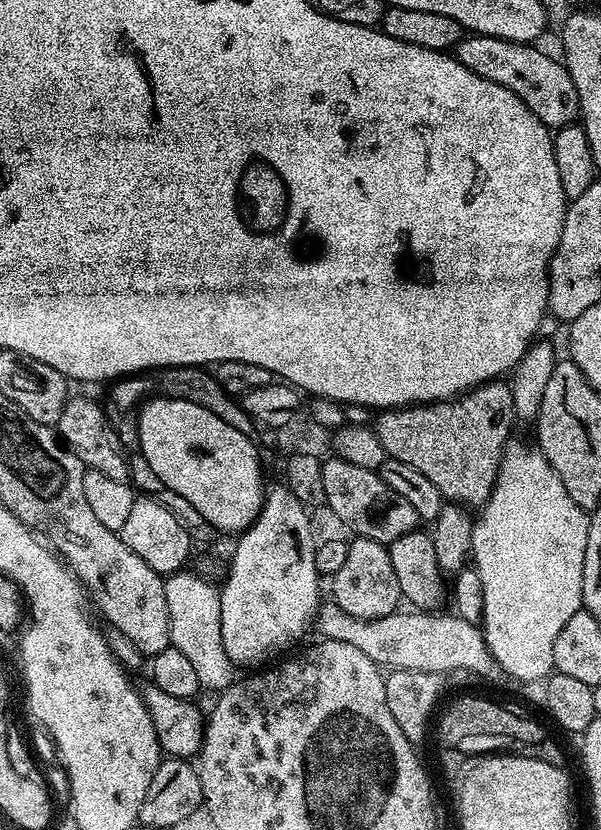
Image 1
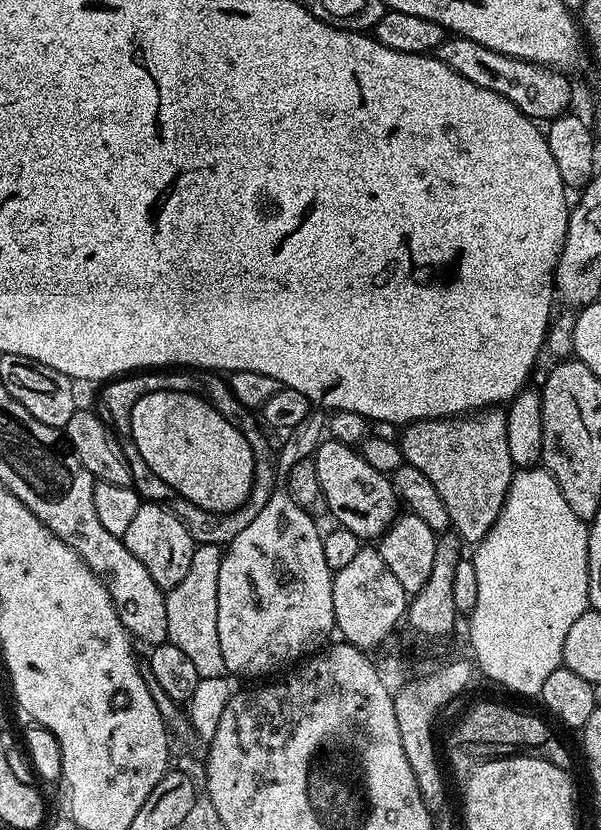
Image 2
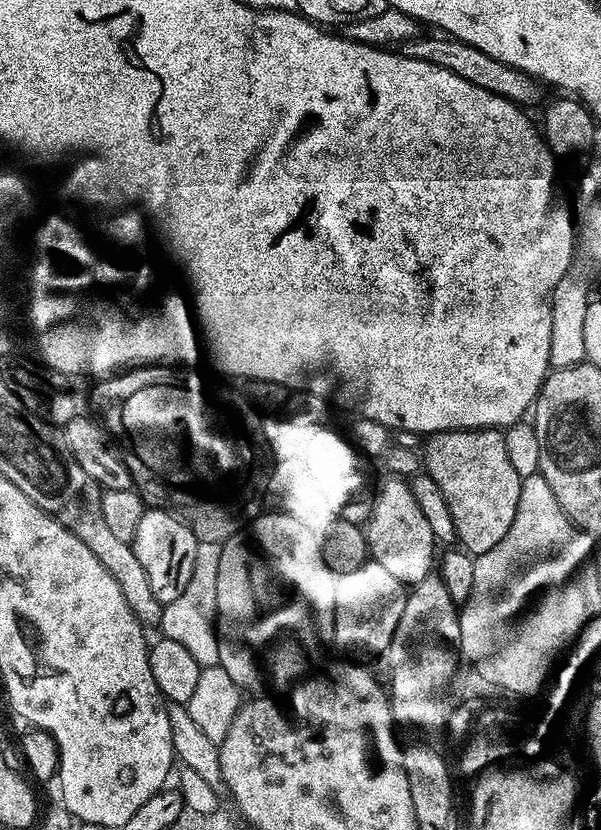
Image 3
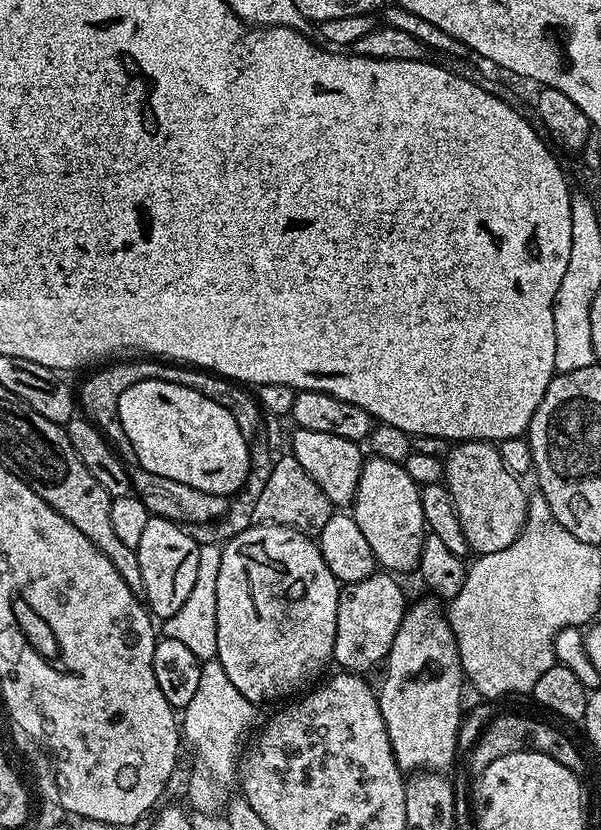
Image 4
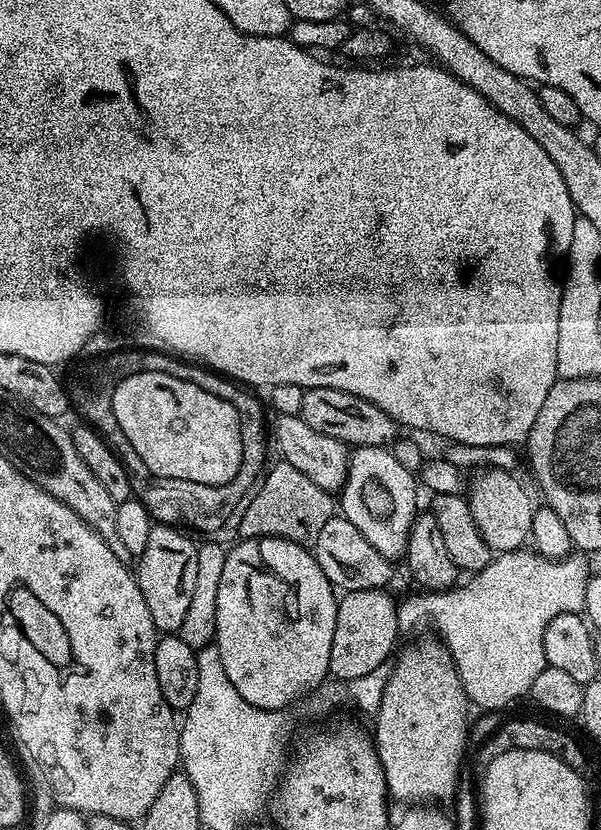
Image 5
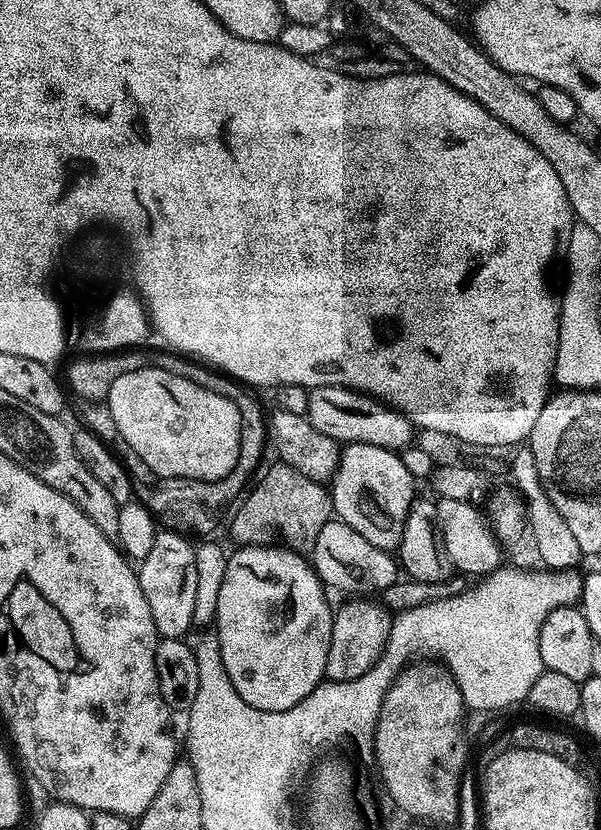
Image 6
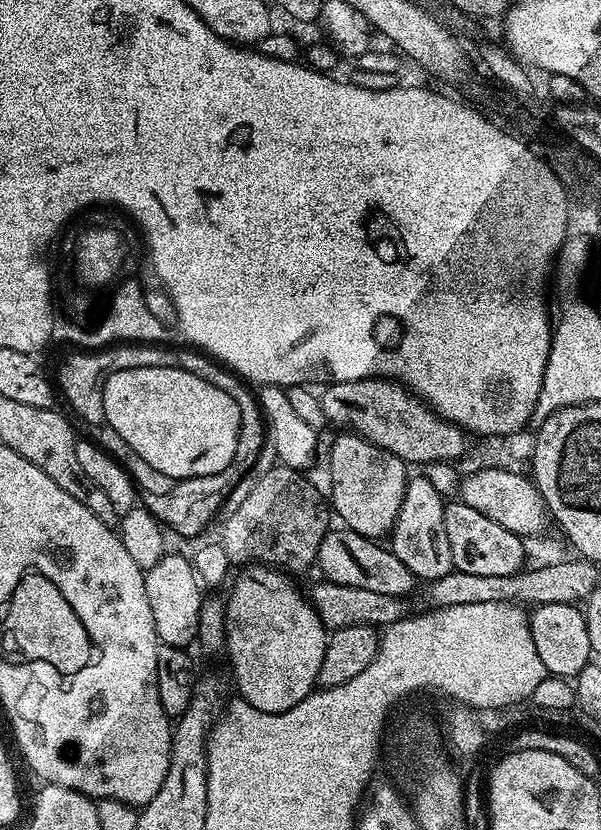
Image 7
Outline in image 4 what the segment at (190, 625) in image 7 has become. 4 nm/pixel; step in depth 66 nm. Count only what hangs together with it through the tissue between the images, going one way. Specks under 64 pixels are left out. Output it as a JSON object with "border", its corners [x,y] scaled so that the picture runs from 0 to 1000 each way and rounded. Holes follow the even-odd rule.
{"border":[[[248,620],[236,648],[225,661],[230,687],[236,687],[236,718],[261,748],[276,748],[303,735],[303,725],[309,725],[323,707],[323,695],[329,693],[331,660],[333,657],[316,641],[298,630]]]}

